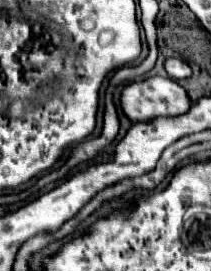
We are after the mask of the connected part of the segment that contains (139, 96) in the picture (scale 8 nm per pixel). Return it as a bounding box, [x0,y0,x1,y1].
[121,76,191,122]

